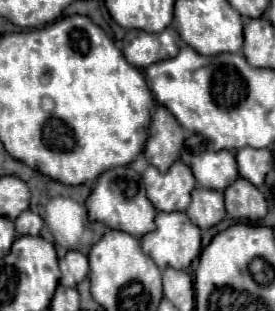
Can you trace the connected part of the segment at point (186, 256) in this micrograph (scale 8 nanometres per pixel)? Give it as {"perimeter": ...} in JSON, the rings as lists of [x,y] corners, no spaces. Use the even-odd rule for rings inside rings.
{"perimeter":[[[183,211],[157,213],[157,229],[141,239],[143,253],[163,271],[167,267],[187,269],[201,253],[201,229]]]}

